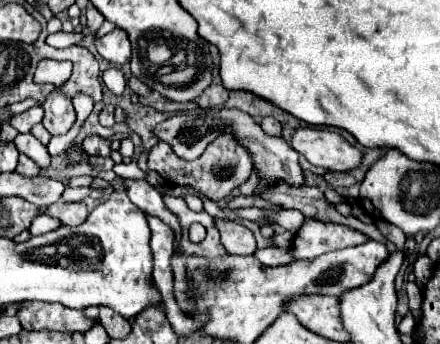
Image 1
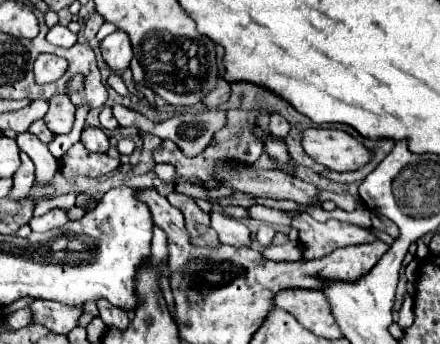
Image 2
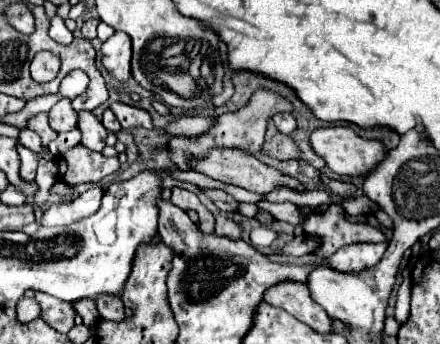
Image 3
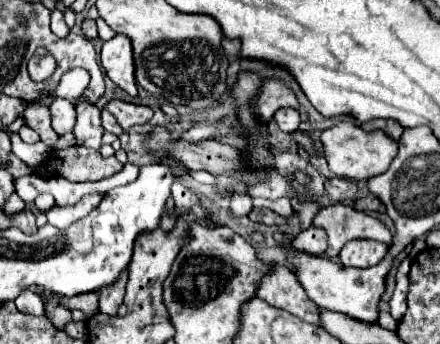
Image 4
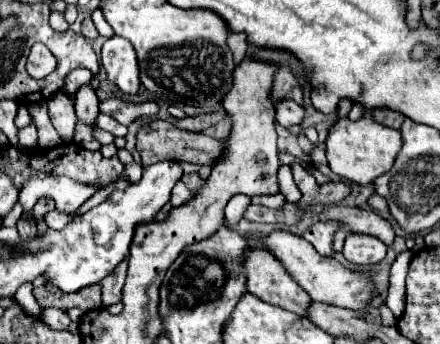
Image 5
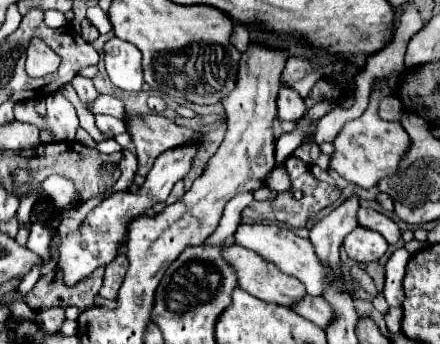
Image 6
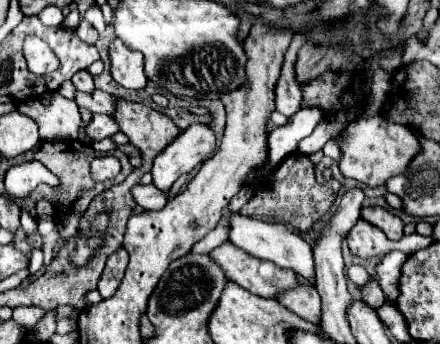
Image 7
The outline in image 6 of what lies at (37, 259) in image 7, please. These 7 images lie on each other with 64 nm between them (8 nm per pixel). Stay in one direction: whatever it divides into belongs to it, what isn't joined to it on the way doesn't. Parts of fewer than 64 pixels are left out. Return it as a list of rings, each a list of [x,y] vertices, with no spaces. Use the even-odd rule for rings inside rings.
[[[38,264],[36,268],[32,268],[32,272],[28,272],[28,276],[24,276],[24,278],[22,278],[22,282],[20,282],[18,290],[26,294],[26,292],[36,284],[36,280],[40,278],[40,270],[42,270],[42,264]]]

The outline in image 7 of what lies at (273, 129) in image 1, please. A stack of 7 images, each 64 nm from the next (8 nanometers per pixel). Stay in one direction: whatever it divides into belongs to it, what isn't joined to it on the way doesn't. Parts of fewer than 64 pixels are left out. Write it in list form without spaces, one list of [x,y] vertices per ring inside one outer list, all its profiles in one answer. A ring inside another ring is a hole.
[[[296,32],[292,36],[292,42],[284,56],[280,80],[276,82],[276,110],[284,116],[292,116],[296,110],[300,110],[300,84],[296,80],[294,64],[296,64],[298,50],[304,46],[306,40],[308,40],[308,34],[304,32]]]

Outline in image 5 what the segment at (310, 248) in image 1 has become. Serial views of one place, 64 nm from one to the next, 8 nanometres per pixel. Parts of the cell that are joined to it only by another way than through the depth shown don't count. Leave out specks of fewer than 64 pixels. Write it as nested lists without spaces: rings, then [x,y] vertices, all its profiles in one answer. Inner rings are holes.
[[[276,194],[276,196],[254,196],[252,204],[262,204],[262,206],[270,206],[270,208],[280,208],[284,204],[284,196]],[[330,206],[320,214],[320,220],[338,220],[342,222],[342,230],[336,232],[334,236],[334,252],[342,250],[344,238],[350,232],[360,232],[360,234],[372,234],[378,236],[384,244],[392,244],[396,234],[394,228],[388,220],[380,218],[372,210],[362,210],[362,208],[348,208],[348,206]]]

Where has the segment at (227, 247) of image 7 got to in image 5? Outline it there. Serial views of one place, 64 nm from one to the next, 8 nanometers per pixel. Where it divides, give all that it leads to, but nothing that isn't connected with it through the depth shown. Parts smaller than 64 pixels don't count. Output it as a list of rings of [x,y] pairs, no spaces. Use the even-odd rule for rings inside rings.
[[[248,248],[244,250],[242,266],[246,270],[246,290],[250,294],[268,304],[306,316],[310,296],[288,276],[270,252]]]

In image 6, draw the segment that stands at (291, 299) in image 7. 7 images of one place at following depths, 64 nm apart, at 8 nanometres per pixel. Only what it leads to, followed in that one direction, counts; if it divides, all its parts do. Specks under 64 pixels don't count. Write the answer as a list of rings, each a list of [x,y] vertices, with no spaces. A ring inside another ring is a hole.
[[[306,294],[300,300],[296,300],[296,304],[292,304],[292,310],[296,310],[302,318],[314,322],[320,328],[326,328],[328,322],[332,320],[332,310],[322,296],[308,296]]]

